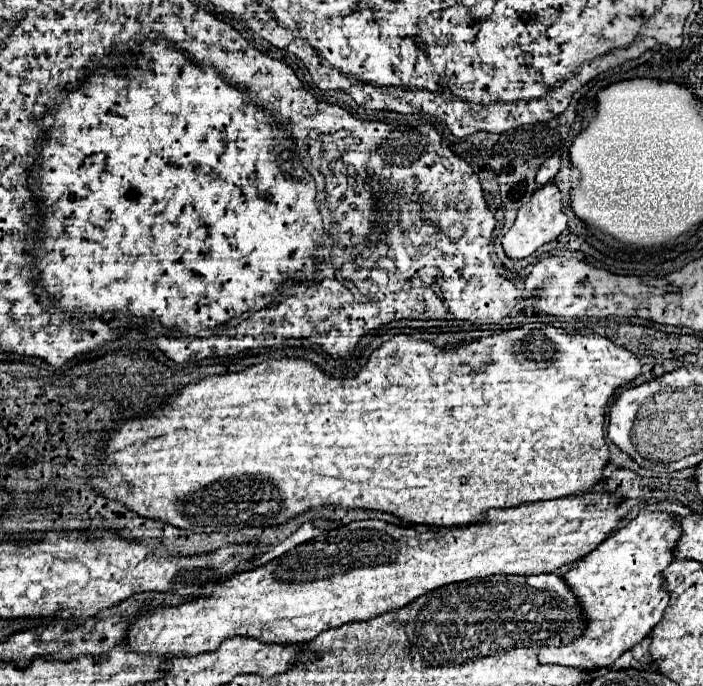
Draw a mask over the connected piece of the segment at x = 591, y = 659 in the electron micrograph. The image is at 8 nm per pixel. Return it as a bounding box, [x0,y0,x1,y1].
[537,510,679,670]

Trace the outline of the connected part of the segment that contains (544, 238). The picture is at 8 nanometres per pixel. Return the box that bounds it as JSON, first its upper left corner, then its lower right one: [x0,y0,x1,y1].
[501,184,567,260]

